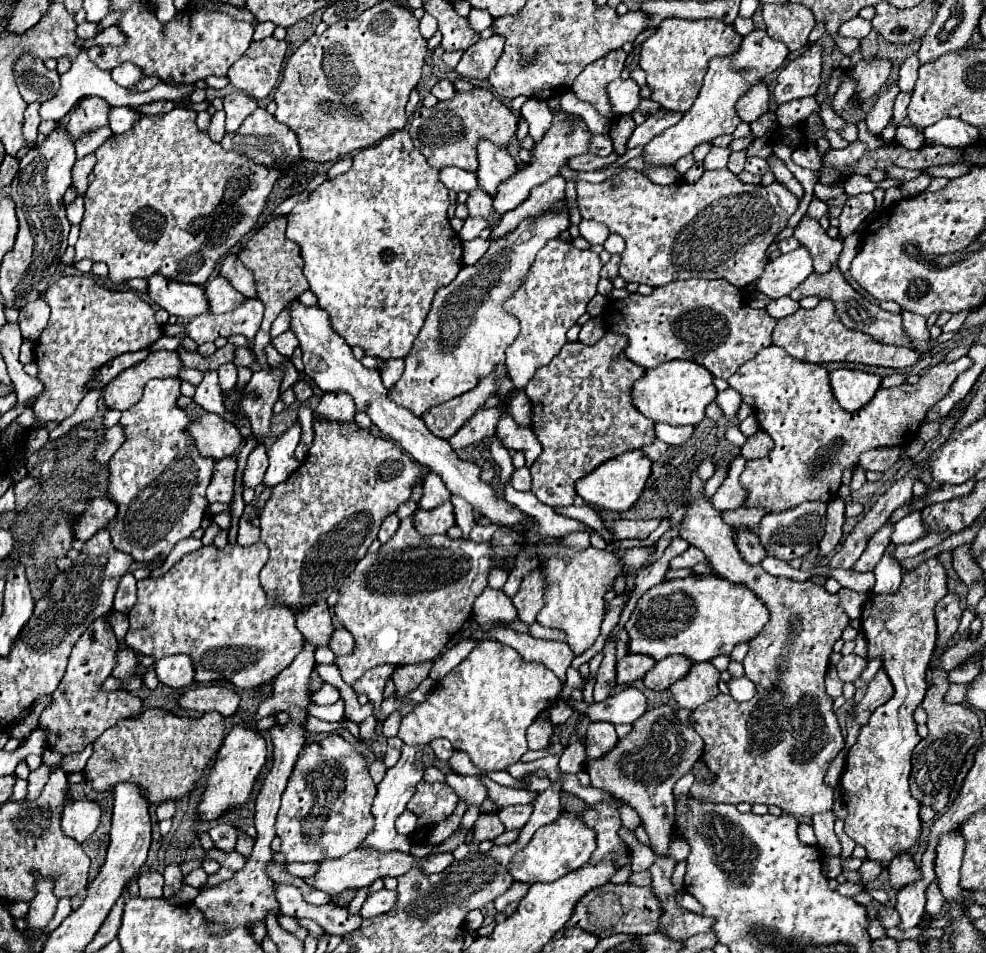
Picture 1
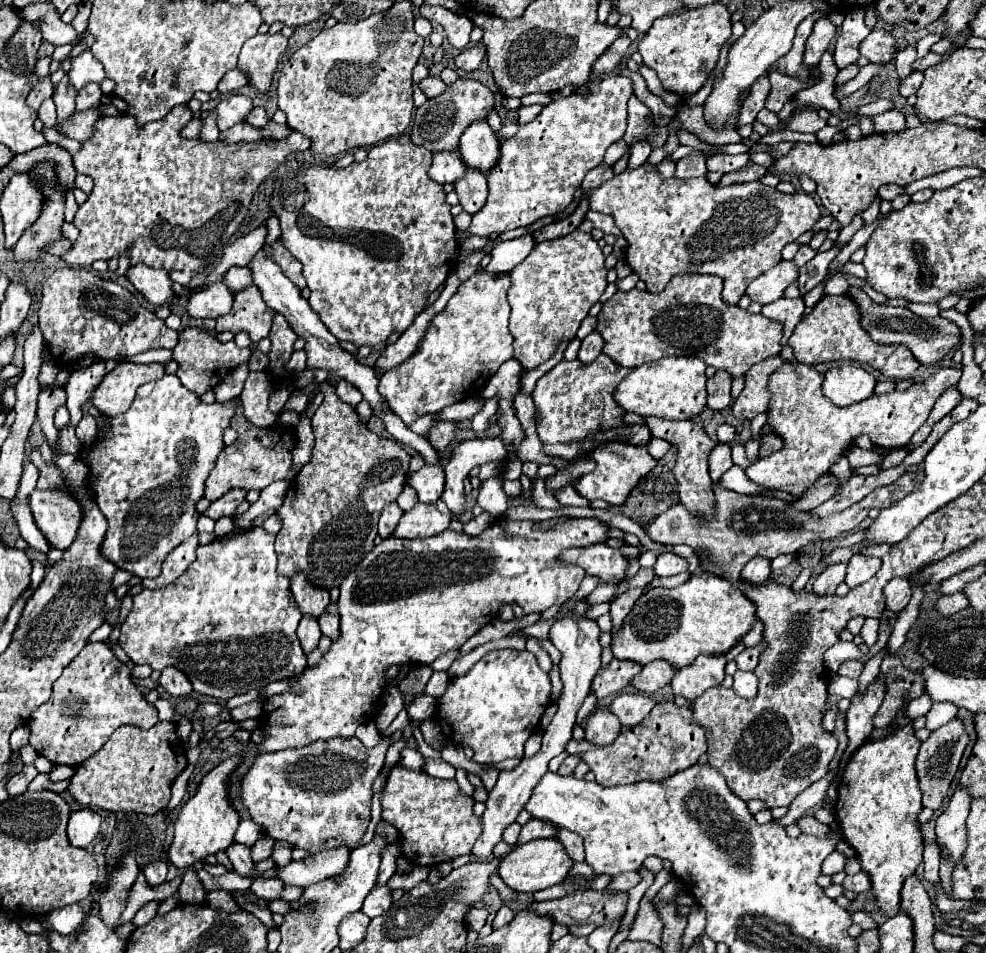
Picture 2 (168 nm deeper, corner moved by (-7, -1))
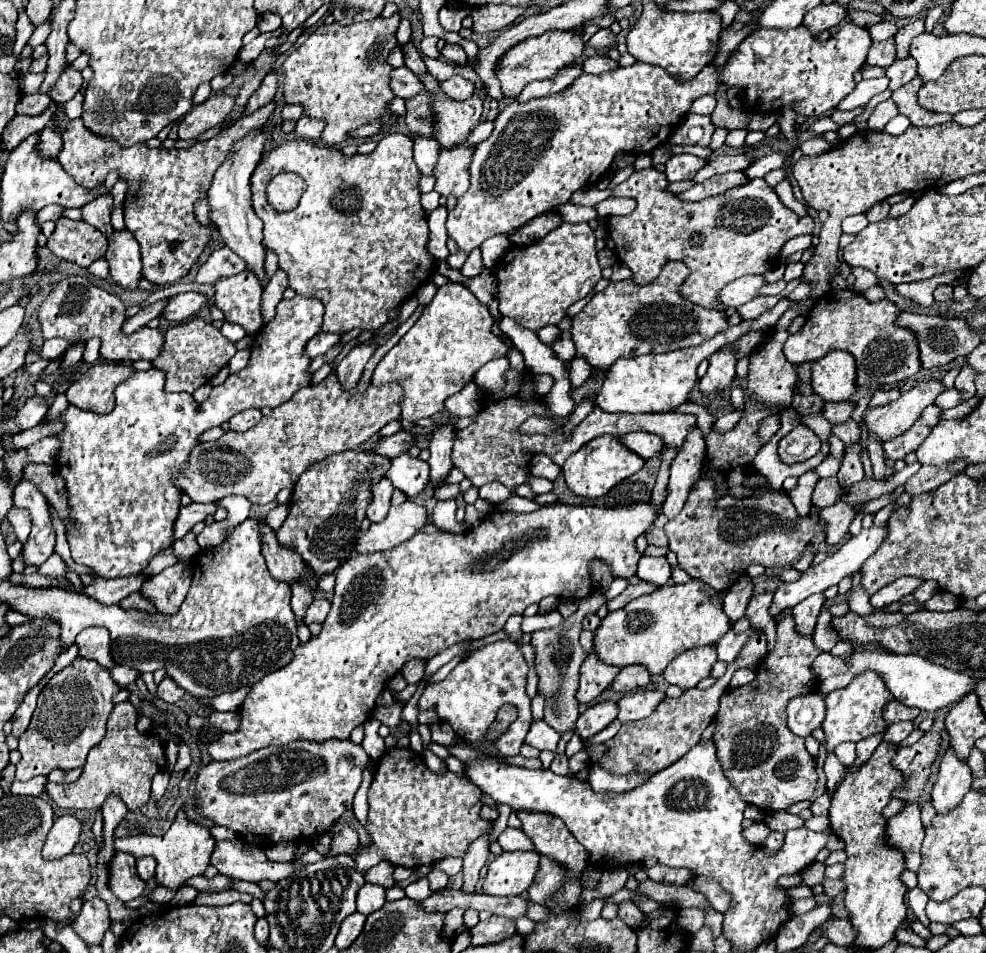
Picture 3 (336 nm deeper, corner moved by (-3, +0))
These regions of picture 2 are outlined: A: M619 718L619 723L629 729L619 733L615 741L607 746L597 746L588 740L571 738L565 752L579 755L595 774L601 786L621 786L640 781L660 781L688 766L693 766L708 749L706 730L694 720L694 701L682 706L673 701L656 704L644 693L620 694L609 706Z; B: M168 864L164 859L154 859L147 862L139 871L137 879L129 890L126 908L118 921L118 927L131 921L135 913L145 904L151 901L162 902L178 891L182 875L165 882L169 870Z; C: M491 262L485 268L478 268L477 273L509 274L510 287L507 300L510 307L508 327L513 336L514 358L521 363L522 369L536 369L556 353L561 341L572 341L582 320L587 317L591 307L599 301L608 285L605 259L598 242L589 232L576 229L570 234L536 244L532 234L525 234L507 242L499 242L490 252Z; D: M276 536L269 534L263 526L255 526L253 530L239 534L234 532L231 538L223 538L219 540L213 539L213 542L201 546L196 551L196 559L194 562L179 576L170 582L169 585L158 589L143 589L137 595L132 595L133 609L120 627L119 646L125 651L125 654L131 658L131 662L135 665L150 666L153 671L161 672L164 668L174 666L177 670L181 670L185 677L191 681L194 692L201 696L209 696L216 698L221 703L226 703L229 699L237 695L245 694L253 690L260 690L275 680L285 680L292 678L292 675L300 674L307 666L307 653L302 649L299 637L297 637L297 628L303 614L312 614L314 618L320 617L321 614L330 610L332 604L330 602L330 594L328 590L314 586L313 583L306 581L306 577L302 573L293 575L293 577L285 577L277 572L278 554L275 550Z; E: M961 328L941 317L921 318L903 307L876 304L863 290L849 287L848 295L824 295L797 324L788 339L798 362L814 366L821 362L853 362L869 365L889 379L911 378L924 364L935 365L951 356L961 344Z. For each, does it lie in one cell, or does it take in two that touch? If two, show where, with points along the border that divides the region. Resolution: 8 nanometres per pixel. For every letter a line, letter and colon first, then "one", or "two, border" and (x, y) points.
A: two, border (655, 703), (638, 724), (628, 727)
B: two, border (142, 870), (146, 881), (151, 885), (164, 882)
C: two, border (535, 243), (526, 256), (507, 272)
D: two, border (290, 577), (288, 589), (296, 606), (303, 613)
E: two, border (848, 294), (859, 307), (862, 328), (875, 341), (881, 343), (902, 343), (920, 364)

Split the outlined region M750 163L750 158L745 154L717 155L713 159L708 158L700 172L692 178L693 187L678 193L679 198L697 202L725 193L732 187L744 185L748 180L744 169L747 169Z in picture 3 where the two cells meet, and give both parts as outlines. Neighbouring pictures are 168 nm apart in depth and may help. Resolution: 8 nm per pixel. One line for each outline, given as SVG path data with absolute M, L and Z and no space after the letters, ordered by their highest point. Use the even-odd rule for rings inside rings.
M745 154L717 155L717 157L713 157L713 159L708 158L700 172L697 172L696 177L692 178L692 180L694 184L703 183L703 181L711 179L711 177L715 175L747 169L750 163L750 158Z
M744 170L722 173L721 175L711 177L711 179L706 179L703 183L694 184L688 191L678 194L679 198L685 201L697 202L725 193L725 191L732 189L732 187L744 185L747 180L748 178Z

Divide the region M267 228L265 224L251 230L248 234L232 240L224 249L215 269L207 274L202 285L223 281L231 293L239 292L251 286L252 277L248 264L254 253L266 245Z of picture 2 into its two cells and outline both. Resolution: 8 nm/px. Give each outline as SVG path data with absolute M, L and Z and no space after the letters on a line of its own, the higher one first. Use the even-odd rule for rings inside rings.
M262 224L261 227L251 230L248 234L239 237L238 240L232 240L230 245L225 247L223 256L215 265L215 269L207 274L202 285L223 281L230 268L248 266L254 253L266 245L267 231L265 224Z
M235 266L234 268L230 268L227 271L227 274L225 274L223 282L225 286L229 287L229 291L231 293L239 292L239 290L243 290L247 288L247 286L251 286L251 270L249 270L248 266Z

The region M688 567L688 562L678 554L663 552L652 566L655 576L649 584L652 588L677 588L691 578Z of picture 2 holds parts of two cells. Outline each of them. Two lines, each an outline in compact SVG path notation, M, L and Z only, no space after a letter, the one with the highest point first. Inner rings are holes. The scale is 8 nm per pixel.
M672 551L659 554L659 558L657 558L657 562L655 562L655 565L652 566L652 569L655 576L671 577L687 571L688 567L688 562Z
M687 571L682 572L681 574L677 574L675 576L671 577L658 577L654 576L653 579L649 584L652 588L677 588L677 586L680 586L681 584L684 584L689 578L691 578L691 574L688 574Z

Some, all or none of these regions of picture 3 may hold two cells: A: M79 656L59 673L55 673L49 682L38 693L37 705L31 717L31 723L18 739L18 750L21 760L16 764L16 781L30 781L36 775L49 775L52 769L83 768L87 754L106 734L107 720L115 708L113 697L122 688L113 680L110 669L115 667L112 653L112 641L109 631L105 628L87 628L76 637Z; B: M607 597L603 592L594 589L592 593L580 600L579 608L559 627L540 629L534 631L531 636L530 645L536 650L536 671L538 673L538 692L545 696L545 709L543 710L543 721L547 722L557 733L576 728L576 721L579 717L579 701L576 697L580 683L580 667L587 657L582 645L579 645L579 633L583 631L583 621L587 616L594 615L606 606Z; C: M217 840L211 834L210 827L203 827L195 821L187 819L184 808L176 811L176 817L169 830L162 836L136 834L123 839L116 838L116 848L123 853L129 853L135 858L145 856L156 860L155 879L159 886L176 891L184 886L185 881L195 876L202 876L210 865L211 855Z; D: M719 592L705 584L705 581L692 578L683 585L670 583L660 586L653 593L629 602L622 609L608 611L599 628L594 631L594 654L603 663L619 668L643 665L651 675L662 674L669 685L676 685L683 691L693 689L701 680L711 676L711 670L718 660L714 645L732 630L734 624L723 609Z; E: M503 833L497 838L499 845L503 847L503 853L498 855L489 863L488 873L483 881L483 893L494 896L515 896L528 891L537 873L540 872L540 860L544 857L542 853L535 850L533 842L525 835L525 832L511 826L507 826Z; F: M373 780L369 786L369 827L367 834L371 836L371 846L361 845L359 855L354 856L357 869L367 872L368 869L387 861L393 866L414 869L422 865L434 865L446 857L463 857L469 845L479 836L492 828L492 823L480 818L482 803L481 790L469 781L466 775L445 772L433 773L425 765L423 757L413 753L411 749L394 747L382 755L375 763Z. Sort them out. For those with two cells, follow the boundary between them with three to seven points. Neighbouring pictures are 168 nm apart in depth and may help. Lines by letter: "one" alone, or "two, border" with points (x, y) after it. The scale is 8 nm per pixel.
A: two, border (79, 656), (93, 658), (109, 669)
B: one
C: one
D: two, border (713, 646), (694, 647), (681, 652), (662, 671), (662, 674)
E: two, border (504, 850), (519, 850), (534, 850)
F: one

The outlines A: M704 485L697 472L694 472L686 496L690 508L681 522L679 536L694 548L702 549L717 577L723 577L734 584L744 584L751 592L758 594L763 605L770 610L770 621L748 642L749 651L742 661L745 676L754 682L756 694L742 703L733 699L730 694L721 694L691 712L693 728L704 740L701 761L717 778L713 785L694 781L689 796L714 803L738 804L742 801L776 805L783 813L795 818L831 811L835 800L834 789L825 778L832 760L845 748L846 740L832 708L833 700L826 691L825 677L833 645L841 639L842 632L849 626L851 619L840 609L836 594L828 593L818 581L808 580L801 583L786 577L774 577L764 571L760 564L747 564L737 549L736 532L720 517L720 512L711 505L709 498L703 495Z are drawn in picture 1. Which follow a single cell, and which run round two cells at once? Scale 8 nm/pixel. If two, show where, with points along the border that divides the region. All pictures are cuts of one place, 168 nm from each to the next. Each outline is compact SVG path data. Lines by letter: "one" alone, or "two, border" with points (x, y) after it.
A: one

